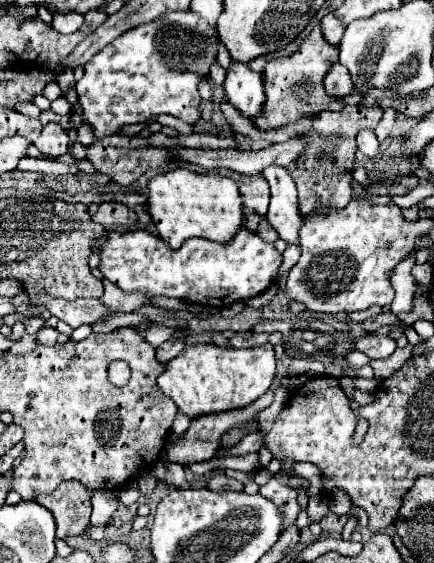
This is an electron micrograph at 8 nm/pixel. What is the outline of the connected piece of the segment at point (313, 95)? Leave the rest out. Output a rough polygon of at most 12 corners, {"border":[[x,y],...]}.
{"border":[[309,34],[267,64],[259,130],[359,104],[329,98],[323,78],[337,48]]}

